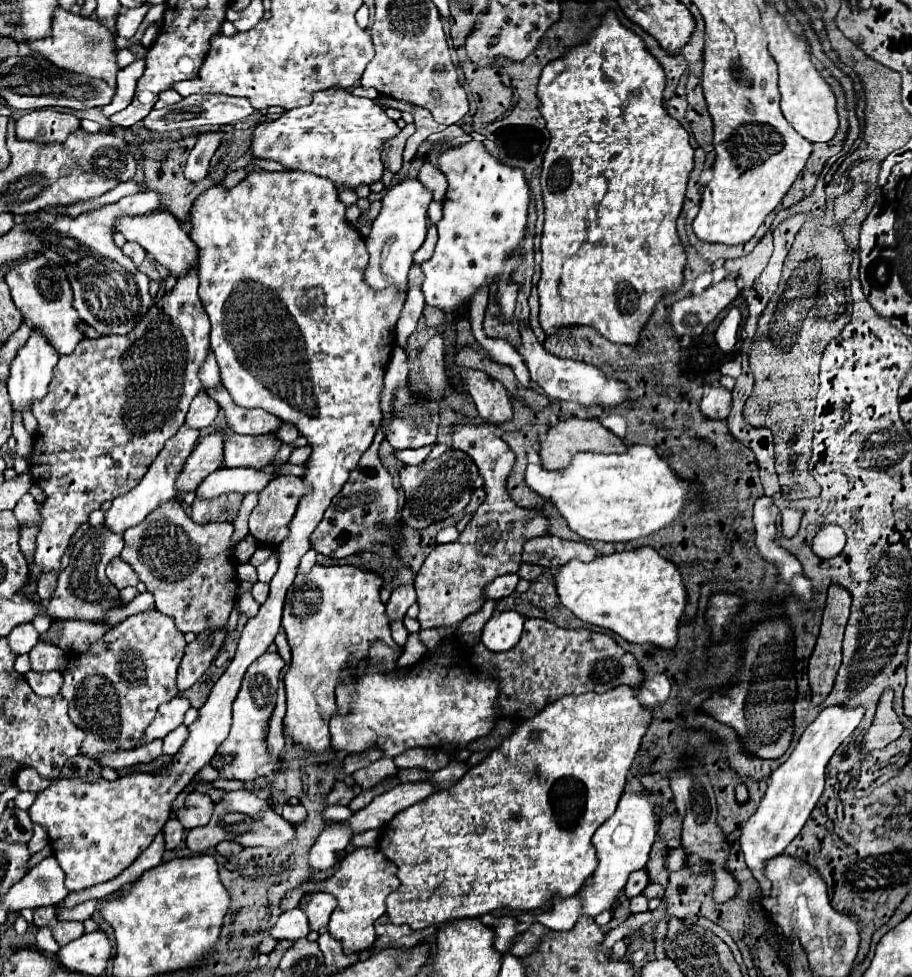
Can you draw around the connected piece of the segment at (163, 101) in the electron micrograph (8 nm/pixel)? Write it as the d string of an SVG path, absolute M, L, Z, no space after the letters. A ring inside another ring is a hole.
M165 90L165 92L159 94L159 100L157 100L155 108L163 108L163 106L169 106L173 102L179 102L179 100L181 100L181 96L175 90Z

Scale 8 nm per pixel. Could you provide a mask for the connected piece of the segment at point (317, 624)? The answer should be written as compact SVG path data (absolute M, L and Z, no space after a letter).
M315 564L311 572L297 574L293 586L285 598L283 610L283 628L287 632L287 640L291 646L291 664L283 676L285 690L287 690L287 714L285 714L285 736L291 738L295 744L309 748L315 754L331 750L331 736L329 736L329 720L335 708L335 686L339 678L339 670L345 666L357 666L365 660L371 642L383 640L389 646L395 646L389 620L385 614L385 604L379 598L383 578L371 570L357 568L357 566L319 566Z

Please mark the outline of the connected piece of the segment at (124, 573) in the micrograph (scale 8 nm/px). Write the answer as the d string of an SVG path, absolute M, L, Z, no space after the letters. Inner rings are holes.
M115 558L115 560L107 566L107 578L111 580L111 584L113 584L117 590L121 590L121 588L125 588L125 586L137 586L137 582L139 582L135 570L133 570L127 562L123 562L121 558Z

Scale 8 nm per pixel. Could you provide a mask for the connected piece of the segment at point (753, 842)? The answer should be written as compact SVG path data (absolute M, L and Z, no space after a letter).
M849 706L823 708L823 712L815 718L815 722L809 724L809 728L803 732L789 760L771 774L765 798L761 800L757 812L749 818L749 822L741 832L741 850L745 854L749 870L753 872L753 876L761 886L763 898L767 898L771 890L771 882L765 878L765 862L783 854L787 844L801 832L819 796L823 794L825 766L829 758L835 754L841 742L857 728L861 718L863 718L863 708L849 708Z

